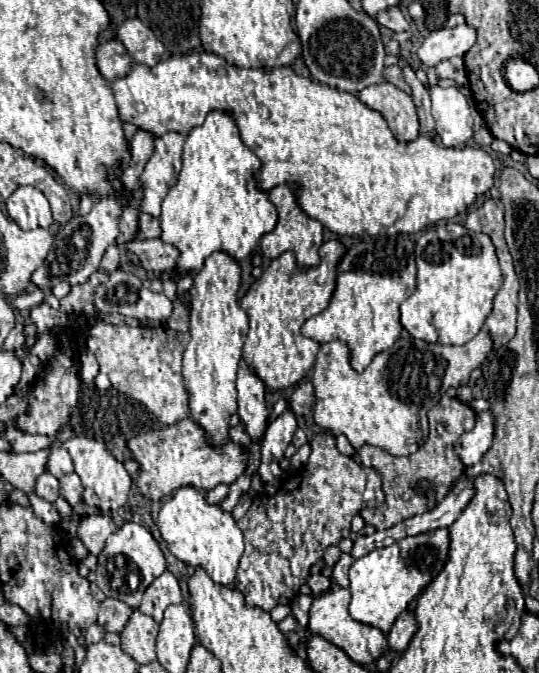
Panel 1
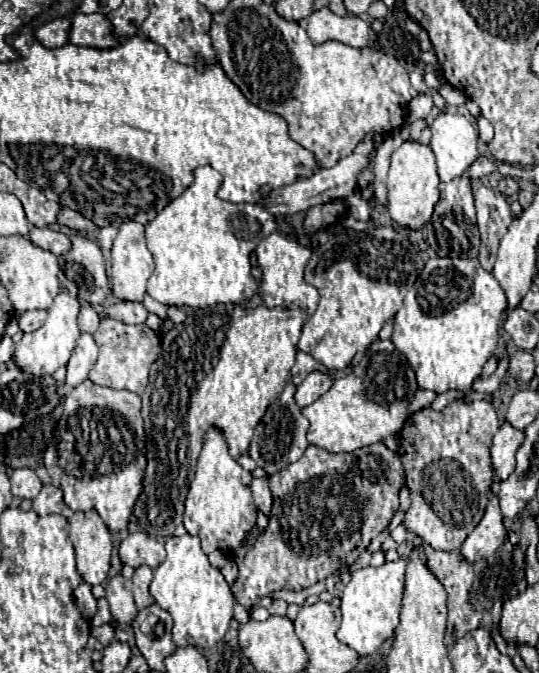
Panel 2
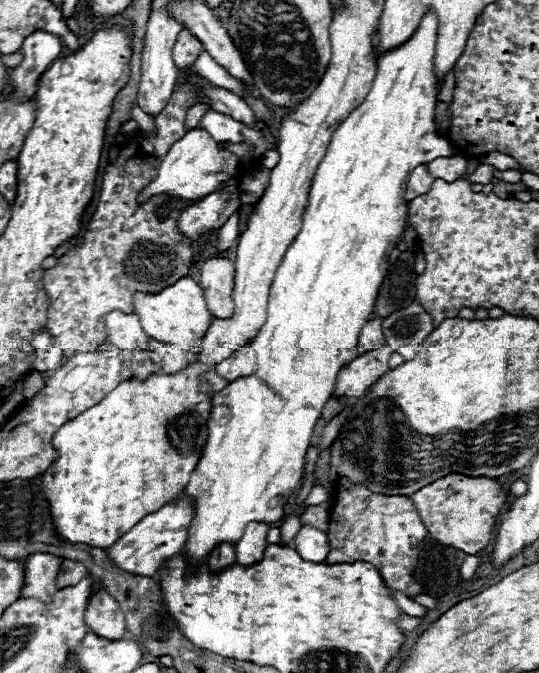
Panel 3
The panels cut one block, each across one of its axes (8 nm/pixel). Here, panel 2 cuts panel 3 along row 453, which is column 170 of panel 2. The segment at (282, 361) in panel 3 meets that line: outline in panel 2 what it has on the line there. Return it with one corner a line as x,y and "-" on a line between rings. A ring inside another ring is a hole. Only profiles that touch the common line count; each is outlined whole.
200,166
194,172
194,184
182,196
172,200
152,222
146,224
146,244
154,256
156,268
148,278
148,294
166,306
206,308
214,304
242,304
258,290
250,274
250,254
268,234
276,232
274,216
258,204
232,204
216,196
222,176
212,166

